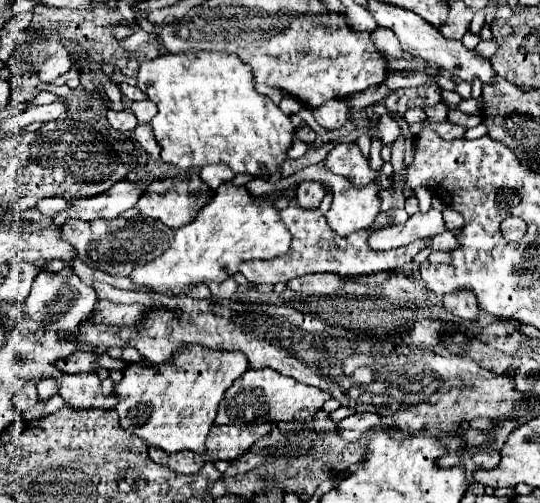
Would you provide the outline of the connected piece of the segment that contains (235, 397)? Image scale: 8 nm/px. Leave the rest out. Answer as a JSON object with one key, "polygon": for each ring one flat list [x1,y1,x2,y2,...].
{"polygon":[[247,369,225,393,219,403,215,425,261,425,261,423,307,423,321,409,321,405,331,395,317,389,297,383,291,377,285,377,273,369]]}

